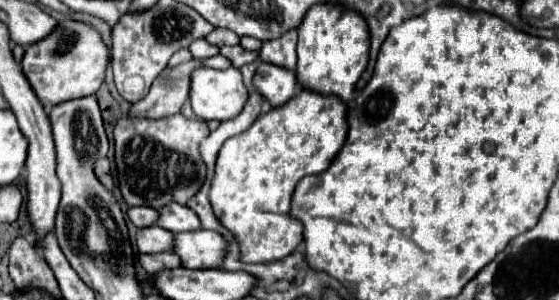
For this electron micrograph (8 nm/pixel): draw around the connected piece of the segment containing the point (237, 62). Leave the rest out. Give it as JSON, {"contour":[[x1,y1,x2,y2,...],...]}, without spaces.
{"contour":[[234,45,234,47,222,47,220,53,222,53,224,57,228,57,228,59,232,61,234,67,242,67,242,65,252,63,252,61,258,59,258,51,246,51,246,49,242,49,240,45]]}

